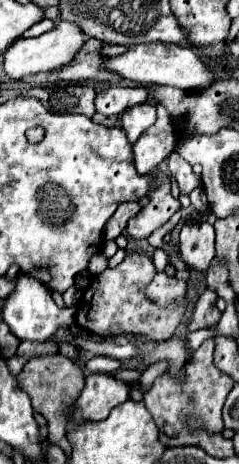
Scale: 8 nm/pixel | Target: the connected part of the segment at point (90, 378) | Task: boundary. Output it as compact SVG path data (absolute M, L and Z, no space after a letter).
M87 375L85 387L75 401L73 419L75 421L103 421L115 405L129 399L129 385L115 379L113 375Z

